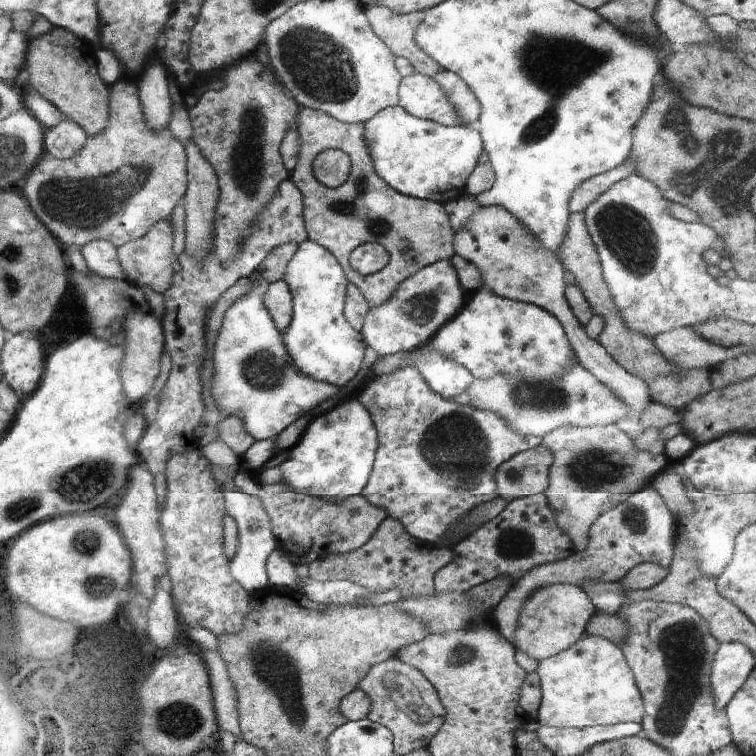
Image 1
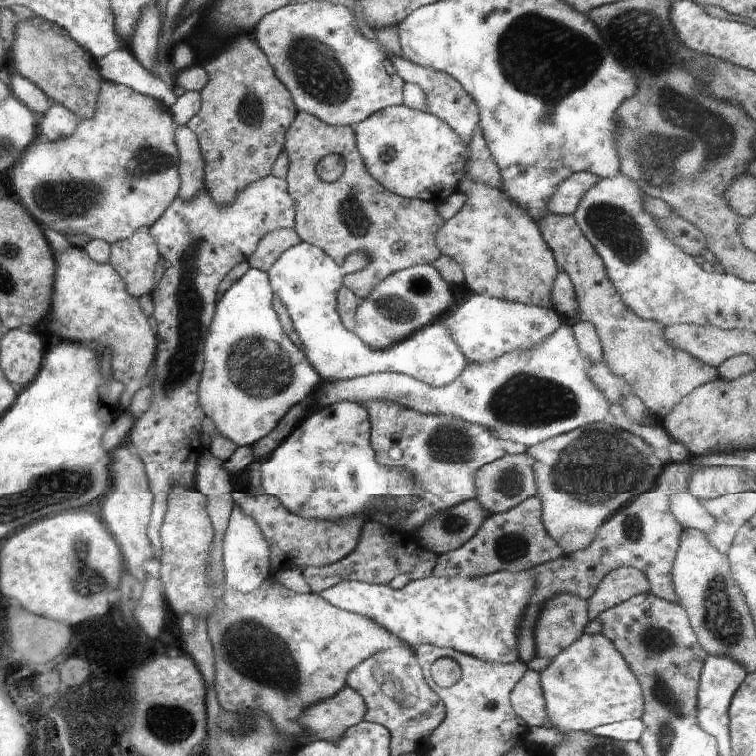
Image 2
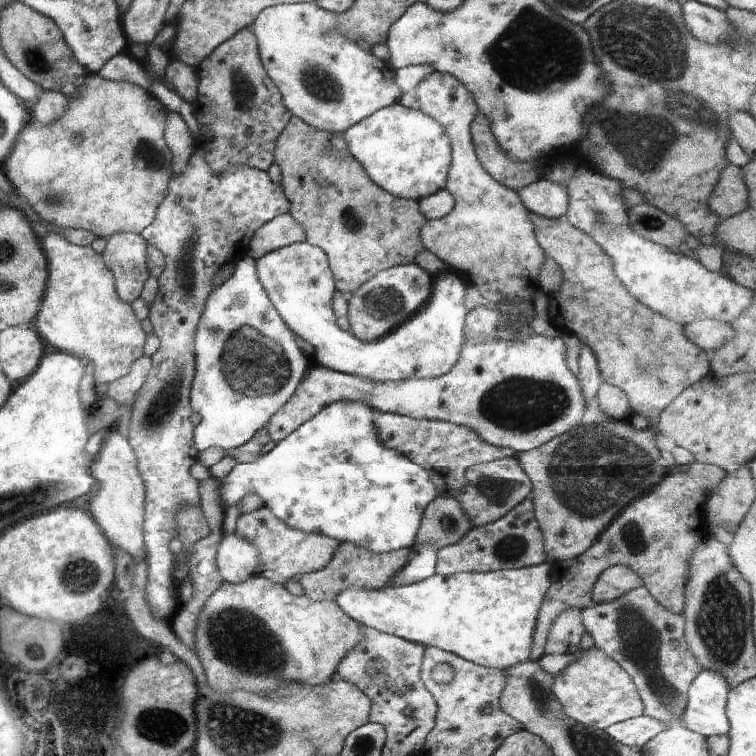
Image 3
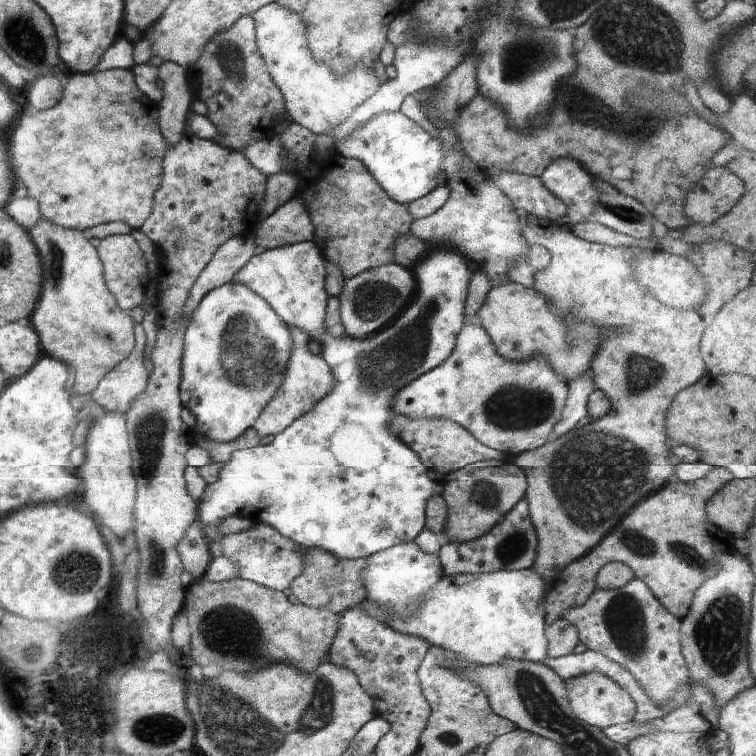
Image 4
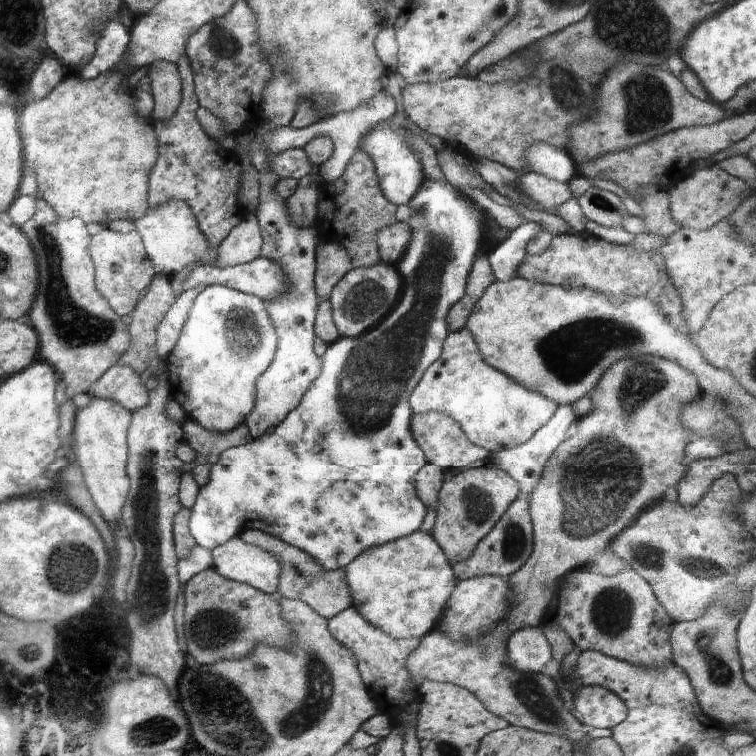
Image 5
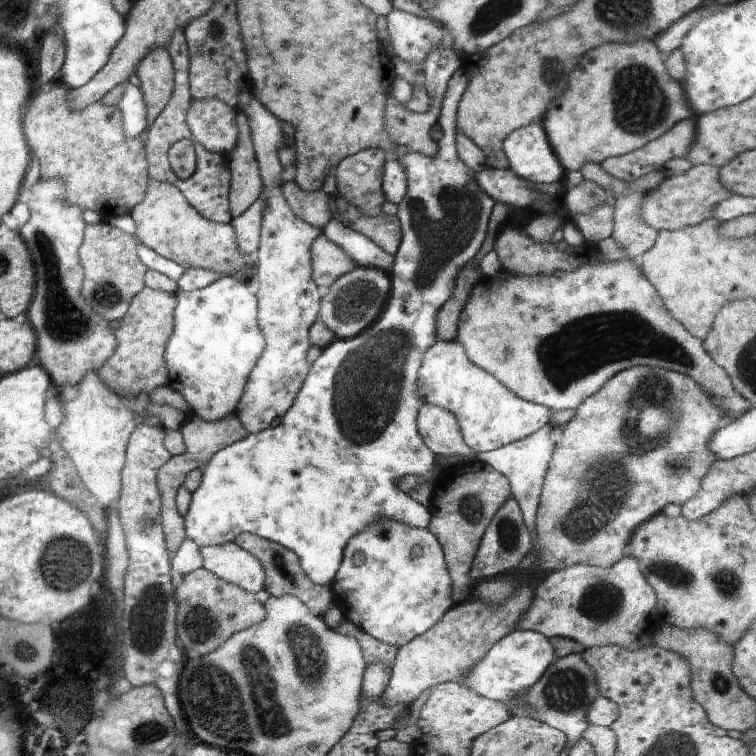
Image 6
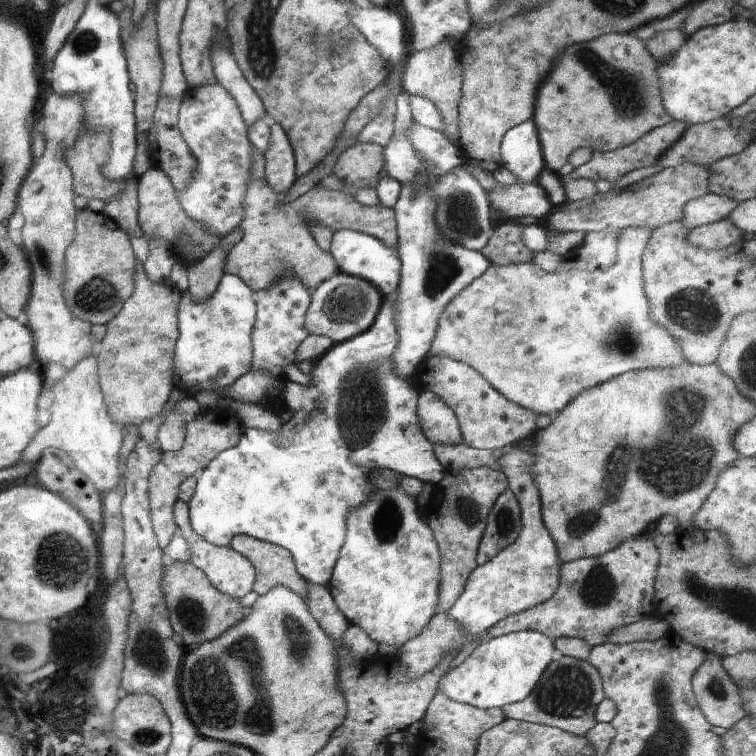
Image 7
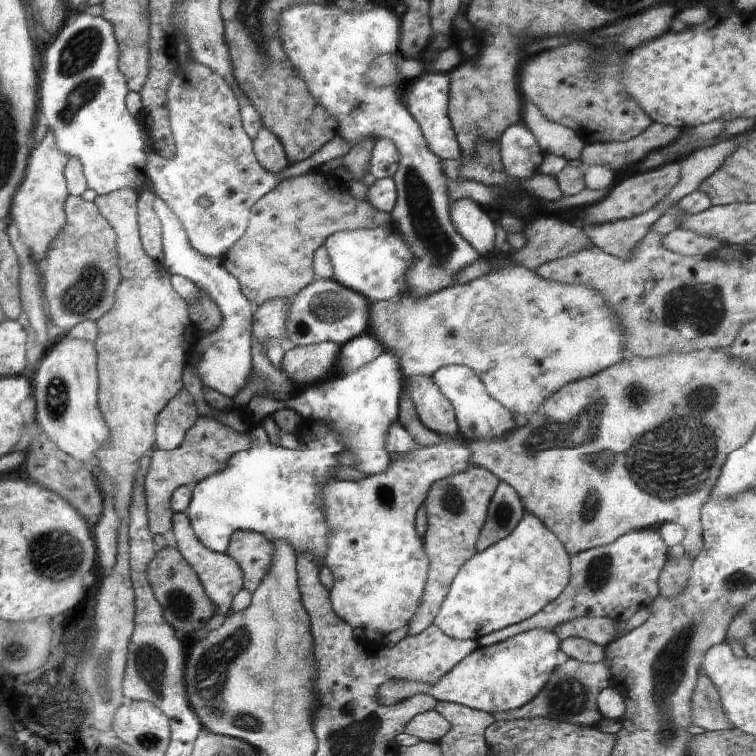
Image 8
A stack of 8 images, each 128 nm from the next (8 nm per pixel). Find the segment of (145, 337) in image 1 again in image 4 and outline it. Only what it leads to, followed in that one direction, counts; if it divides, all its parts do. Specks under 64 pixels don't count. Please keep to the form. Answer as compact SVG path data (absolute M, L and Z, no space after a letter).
M46 218L38 220L40 224L36 228L30 228L34 242L41 251L42 266L45 270L44 288L41 301L38 302L37 312L31 318L30 324L41 335L42 348L46 350L46 356L56 358L64 362L66 366L74 368L74 392L78 394L91 394L102 378L114 370L122 360L130 356L135 347L134 322L130 312L120 310L116 298L110 294L104 282L103 264L98 256L97 248L94 248L84 232L80 230L68 230L60 228Z

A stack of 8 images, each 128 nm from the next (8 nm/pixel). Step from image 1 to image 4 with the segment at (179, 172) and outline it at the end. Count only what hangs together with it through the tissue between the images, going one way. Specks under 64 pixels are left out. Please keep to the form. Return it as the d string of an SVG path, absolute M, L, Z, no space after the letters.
M113 65L112 68L102 71L94 71L89 73L70 73L63 78L63 95L60 102L42 112L30 111L30 114L24 114L16 126L16 130L12 132L12 158L14 158L14 172L18 176L18 180L22 180L26 184L27 194L38 199L42 206L42 216L46 216L46 208L52 210L52 222L56 222L58 226L76 226L80 230L84 228L92 228L94 224L100 222L116 222L122 220L126 222L133 230L140 230L140 227L152 212L154 206L154 192L158 190L160 182L162 182L162 162L168 150L167 142L164 140L158 124L159 103L150 100L144 94L135 82L135 76L131 68L122 65Z

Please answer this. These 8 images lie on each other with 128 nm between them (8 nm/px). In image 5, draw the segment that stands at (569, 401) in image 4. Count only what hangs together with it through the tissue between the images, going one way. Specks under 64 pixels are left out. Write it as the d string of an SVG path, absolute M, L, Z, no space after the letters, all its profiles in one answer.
M574 403L558 405L554 416L552 416L540 430L536 430L534 436L531 436L526 442L490 454L490 460L502 468L502 470L508 472L508 474L518 482L520 498L529 501L530 496L532 496L532 490L536 488L536 484L538 484L540 476L544 472L543 469L547 464L548 458L550 458L550 454L552 454L564 438L566 438L566 436L564 436L566 430L570 427L570 424L578 418L580 418L580 416L578 412L574 410Z

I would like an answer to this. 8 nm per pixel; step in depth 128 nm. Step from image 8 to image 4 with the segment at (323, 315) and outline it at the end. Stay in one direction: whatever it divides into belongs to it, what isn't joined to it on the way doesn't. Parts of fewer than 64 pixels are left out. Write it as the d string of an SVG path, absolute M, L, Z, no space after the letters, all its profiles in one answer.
M392 261L344 281L339 294L340 316L346 336L363 339L386 327L410 302L416 278L411 269Z

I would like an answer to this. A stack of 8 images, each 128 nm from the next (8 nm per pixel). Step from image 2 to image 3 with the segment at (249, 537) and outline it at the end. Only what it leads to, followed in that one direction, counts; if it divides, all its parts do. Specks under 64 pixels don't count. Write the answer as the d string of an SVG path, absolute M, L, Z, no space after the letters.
M236 532L224 534L217 550L216 564L224 581L230 584L246 582L259 572L258 550L236 536Z

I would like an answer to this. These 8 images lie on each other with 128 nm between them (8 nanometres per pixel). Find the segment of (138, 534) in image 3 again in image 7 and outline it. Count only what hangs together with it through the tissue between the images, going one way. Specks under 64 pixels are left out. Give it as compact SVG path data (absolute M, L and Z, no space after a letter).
M84 358L66 372L60 382L50 384L54 400L50 404L50 422L33 438L26 450L22 462L36 464L45 448L52 447L66 452L74 461L74 466L87 476L102 494L114 490L122 480L121 459L118 458L122 448L124 426L110 418L99 385L97 358Z

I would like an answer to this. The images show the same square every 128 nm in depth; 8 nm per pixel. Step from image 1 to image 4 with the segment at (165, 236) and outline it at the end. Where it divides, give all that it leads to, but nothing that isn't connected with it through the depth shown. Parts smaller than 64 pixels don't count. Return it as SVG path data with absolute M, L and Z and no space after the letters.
M131 234L111 235L100 239L97 248L98 256L103 264L104 282L110 294L116 298L120 310L130 312L136 306L142 304L144 292L147 291L149 281L148 262Z

